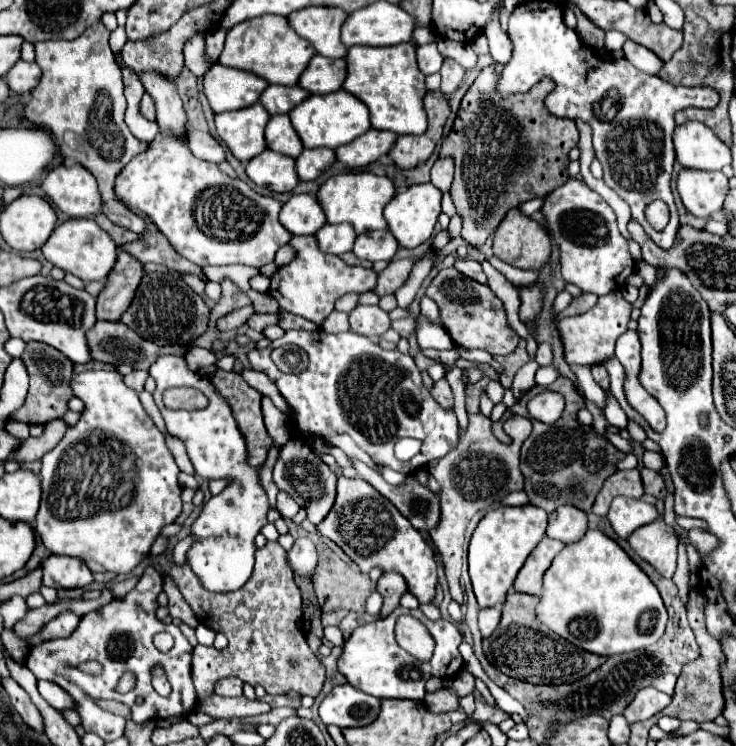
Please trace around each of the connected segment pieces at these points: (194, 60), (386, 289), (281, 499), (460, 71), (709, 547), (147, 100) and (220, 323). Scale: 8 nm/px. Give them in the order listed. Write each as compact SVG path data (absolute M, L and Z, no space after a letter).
M195 36L185 44L185 66L195 74L195 76L203 76L209 70L209 62L207 62L207 54L205 54L205 36Z
M403 258L403 260L389 262L389 266L383 272L379 272L377 288L373 292L379 296L393 294L399 286L403 286L403 282L407 282L415 262L419 262L419 258Z
M279 492L277 494L277 510L281 512L283 518L293 518L301 508L299 508L299 504L289 494Z
M445 58L443 68L441 68L441 76L443 76L441 92L443 92L445 96L451 96L451 94L457 90L457 86L461 84L461 80L463 80L463 76L465 76L465 68L463 68L463 66L457 66L455 60Z
M691 530L688 532L688 537L701 554L711 553L719 544L714 535L703 530Z
M145 94L145 96L143 96L143 100L141 100L141 112L145 114L145 118L147 118L147 120L156 120L155 102L153 102L153 98L151 98L149 94Z
M245 306L245 308L233 310L233 312L229 312L227 316L219 318L215 326L217 326L217 330L221 330L221 332L225 332L225 330L235 330L235 328L239 328L241 324L245 324L245 322L249 320L249 316L251 316L251 306Z

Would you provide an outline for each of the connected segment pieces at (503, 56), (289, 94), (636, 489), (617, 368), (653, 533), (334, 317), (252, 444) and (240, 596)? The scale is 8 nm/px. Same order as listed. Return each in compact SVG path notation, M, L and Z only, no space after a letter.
M499 12L497 16L485 26L483 34L487 36L487 42L489 42L489 52L493 56L493 60L497 64L507 64L511 60L511 52L513 52L513 46L511 46L511 40L507 36L507 32L501 28L499 24Z
M271 84L263 94L261 94L261 104L267 108L267 112L271 116L275 114L287 114L291 112L297 104L301 104L305 98L309 96L307 90L303 90L301 86L279 86L279 84Z
M617 470L615 474L611 474L603 488L599 490L595 504L593 504L593 514L597 516L605 516L609 510L609 504L615 496L629 496L629 498L641 498L643 496L643 482L639 476L639 470Z
M611 356L611 358L607 358L607 362L603 362L603 366L607 368L607 372L609 372L609 376L611 376L611 386L609 386L609 390L613 392L615 400L621 404L621 408L625 410L625 414L627 414L629 418L633 418L633 420L641 420L639 412L635 412L635 410L629 406L627 398L625 398L625 390L623 390L625 370L623 370L623 366L619 364L619 360L617 360L615 356Z
M661 518L637 528L629 538L631 548L647 560L659 574L671 578L677 566L677 538L673 528L667 526Z
M333 311L323 322L321 329L327 333L337 334L350 330L348 314Z
M217 370L213 374L213 384L229 400L229 404L233 408L233 416L239 424L239 430L247 438L249 462L253 466L263 466L267 452L273 446L273 440L267 434L263 416L261 416L263 394L257 392L255 388L251 388L237 372Z
M267 540L267 544L255 552L255 570L251 578L243 588L227 594L211 594L209 590L203 590L187 562L183 566L173 564L169 576L197 620L207 628L225 634L229 640L225 650L200 644L194 647L193 682L199 700L211 696L215 682L225 676L237 676L251 686L261 684L267 694L273 696L284 695L287 690L301 696L318 696L326 679L326 670L307 646L301 630L301 590L289 568L287 552L277 542Z

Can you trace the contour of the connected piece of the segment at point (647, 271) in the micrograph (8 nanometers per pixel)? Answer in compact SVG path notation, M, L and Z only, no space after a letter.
M641 262L639 264L639 276L645 280L647 286L653 286L655 280L657 280L657 276L659 276L659 270L655 266L647 264L647 262Z

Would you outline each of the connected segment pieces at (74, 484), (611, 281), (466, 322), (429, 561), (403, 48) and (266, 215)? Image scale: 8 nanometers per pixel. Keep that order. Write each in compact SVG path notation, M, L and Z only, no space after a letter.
M85 370L85 372L79 372L79 374L73 374L71 376L71 388L73 388L73 394L83 400L85 408L77 420L75 426L67 428L63 440L53 448L49 450L43 458L41 458L41 484L43 484L43 496L41 496L41 508L37 512L37 518L35 518L35 532L41 536L45 548L53 554L67 554L67 556L73 556L73 558L79 558L83 560L91 572L113 572L113 574L129 574L133 572L147 556L149 556L149 548L151 544L155 542L155 538L159 536L159 532L163 530L163 526L167 524L173 524L177 520L177 516L181 514L181 486L179 486L179 468L175 466L175 460L171 458L171 452L167 450L165 446L165 436L163 432L153 424L153 420L149 418L149 414L145 412L143 404L139 402L139 396L135 390L127 388L123 384L123 376L115 370Z
M571 178L571 182L547 194L541 210L551 226L553 238L559 242L561 274L567 282L597 296L625 286L625 280L635 272L635 260L629 254L627 240L617 228L615 212L597 192L593 192L585 182Z
M455 268L441 270L427 288L427 296L437 302L439 310L443 304L449 306L449 336L455 344L465 348L481 348L493 356L507 356L515 350L519 336L507 326L505 310L501 300L491 292L489 286L483 286Z
M339 476L335 506L317 530L333 540L361 572L369 572L373 566L379 566L383 572L399 572L407 580L409 592L415 594L421 604L433 600L437 566L431 546L425 542L423 534L419 534L419 530L415 530L387 498L375 492L375 488L363 478Z
M397 44L391 48L351 46L347 54L347 92L367 104L371 112L371 126L377 130L391 130L395 134L425 134L427 114L423 108L425 76L417 66L415 44Z
M157 134L149 150L135 156L123 168L115 182L115 194L121 202L143 210L167 236L175 252L201 268L223 264L245 264L261 268L273 262L275 252L281 246L289 244L289 240L293 238L293 234L287 232L279 222L279 210L283 206L279 200L255 192L243 180L229 178L219 170L217 164L195 158L191 150L183 142L179 142L179 138L171 138L167 134Z

